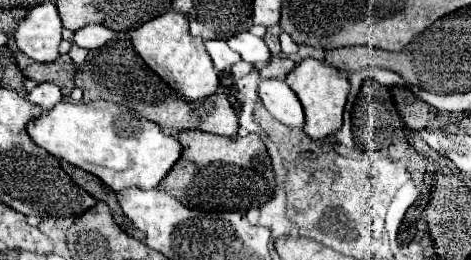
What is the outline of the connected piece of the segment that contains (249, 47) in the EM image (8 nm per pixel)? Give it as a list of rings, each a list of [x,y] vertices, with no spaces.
[[[249,31],[233,35],[231,39],[227,39],[227,43],[233,51],[237,51],[241,55],[243,61],[247,61],[251,65],[265,65],[271,57],[271,51],[263,43],[263,39],[251,35]]]

